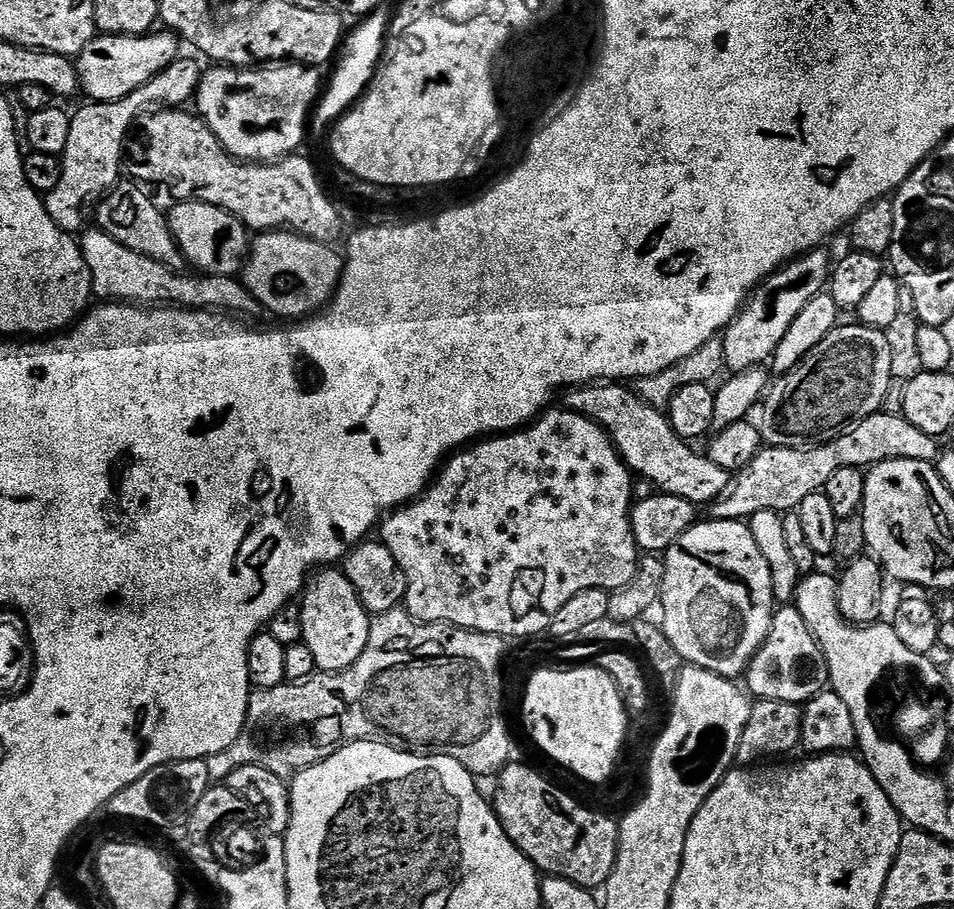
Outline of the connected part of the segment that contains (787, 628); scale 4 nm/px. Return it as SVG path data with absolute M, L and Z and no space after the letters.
M794 606L775 609L770 634L748 663L747 680L747 691L756 700L777 700L801 706L829 687L826 658L814 634L810 634L806 618L802 618L802 614Z

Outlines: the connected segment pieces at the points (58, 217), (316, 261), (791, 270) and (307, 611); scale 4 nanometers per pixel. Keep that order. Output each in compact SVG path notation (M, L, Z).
M182 56L172 63L167 70L160 72L150 82L139 87L138 90L132 91L126 98L122 100L88 102L85 103L86 106L71 115L69 139L66 141L66 150L62 157L63 174L58 180L58 184L54 186L53 190L45 193L43 199L47 213L50 214L50 218L54 220L60 229L73 234L79 233L85 227L85 210L91 211L97 200L101 199L119 183L120 177L118 176L120 172L122 174L123 167L125 134L136 118L151 106L181 107L187 105L184 103L187 101L189 103L196 95L201 75L202 67L200 68L194 59Z
M287 230L259 233L251 241L242 269L242 279L248 293L259 302L261 309L268 311L269 308L276 316L289 316L289 321L296 322L301 318L311 317L332 303L336 287L339 286L344 273L345 257L341 253L339 256L332 247L331 243L312 240L308 236L298 236Z
M824 250L806 252L767 276L744 301L740 313L722 333L725 369L735 374L767 365L774 350L778 350L778 342L782 342L786 330L790 330L794 318L798 318L799 312L806 307L806 302L810 302L810 298L825 291L829 279L830 260L828 264L828 256Z
M332 566L317 571L307 581L299 605L304 635L302 643L314 656L317 669L320 672L345 672L347 668L354 666L362 650L366 650L372 620L343 571Z

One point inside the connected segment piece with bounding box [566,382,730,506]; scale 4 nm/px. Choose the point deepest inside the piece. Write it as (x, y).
(642, 433)

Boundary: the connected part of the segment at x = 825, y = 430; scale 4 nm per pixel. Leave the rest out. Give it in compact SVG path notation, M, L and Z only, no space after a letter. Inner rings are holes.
M859 322L846 324L826 334L826 338L822 338L822 342L818 342L818 346L814 346L814 350L806 354L806 358L802 358L797 368L779 377L767 389L759 409L760 420L758 419L760 436L767 447L817 448L819 444L838 438L867 416L873 416L883 409L888 387L894 378L892 344L884 337L887 335L881 329L869 328Z

